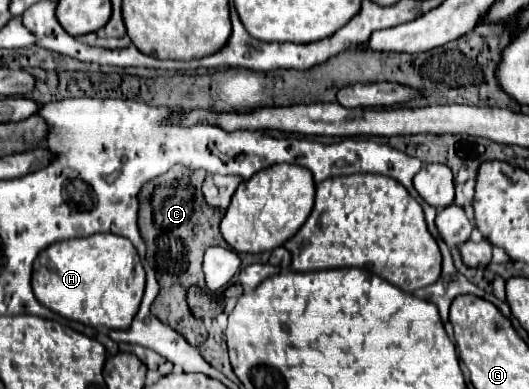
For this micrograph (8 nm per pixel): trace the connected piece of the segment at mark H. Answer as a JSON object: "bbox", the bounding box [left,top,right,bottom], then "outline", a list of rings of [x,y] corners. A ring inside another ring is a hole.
{"bbox":[33,233,145,329],"outline":[[[97,233],[85,239],[53,243],[33,263],[33,293],[51,311],[91,327],[127,329],[145,291],[145,269],[129,239]]]}

